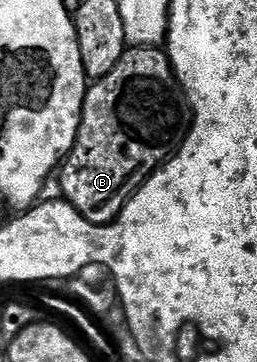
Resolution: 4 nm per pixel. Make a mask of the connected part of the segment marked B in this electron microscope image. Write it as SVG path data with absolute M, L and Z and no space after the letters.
M158 47L127 48L120 63L116 63L108 75L97 78L87 88L78 137L60 166L61 196L72 207L76 207L76 211L80 211L88 223L106 225L109 221L115 221L135 191L150 178L150 174L162 168L178 152L182 140L190 133L191 124L190 105L178 76L170 66L169 56Z

